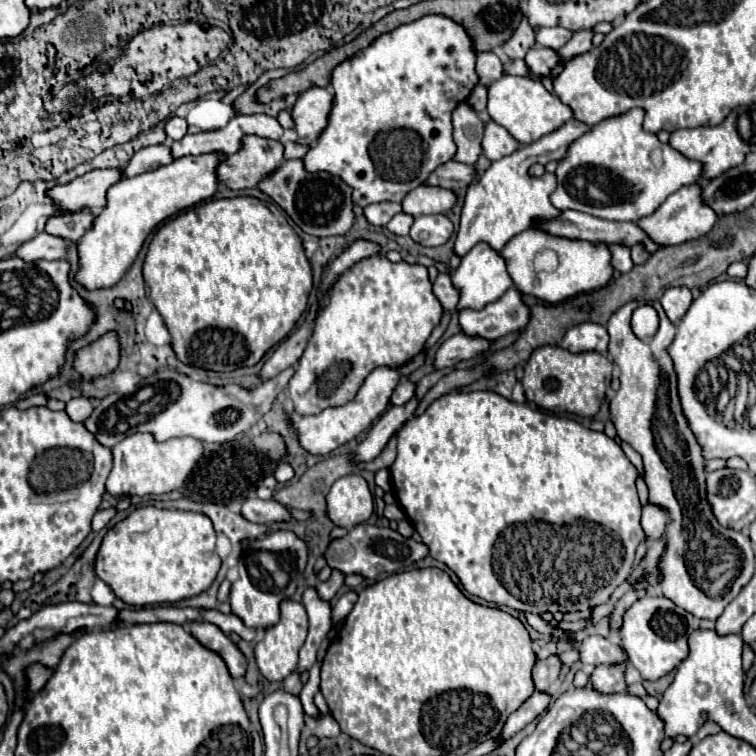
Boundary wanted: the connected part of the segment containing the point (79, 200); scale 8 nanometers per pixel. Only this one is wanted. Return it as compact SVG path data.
M99 169L77 177L67 185L57 185L49 191L49 197L63 211L81 211L85 207L93 211L105 209L105 195L113 183L121 181L121 169Z

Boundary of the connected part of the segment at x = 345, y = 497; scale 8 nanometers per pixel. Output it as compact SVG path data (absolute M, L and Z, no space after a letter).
M353 473L337 479L327 495L327 515L337 527L355 527L373 513L373 497L367 481Z

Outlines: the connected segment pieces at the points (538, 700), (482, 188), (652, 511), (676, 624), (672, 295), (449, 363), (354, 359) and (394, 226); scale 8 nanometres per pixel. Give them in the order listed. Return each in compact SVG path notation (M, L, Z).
M535 691L513 715L509 715L503 731L501 731L501 739L509 739L513 737L517 731L521 731L527 723L531 723L535 717L539 717L547 705L551 701L551 695L547 691Z
M573 119L573 121L567 121L555 133L545 135L539 141L531 143L529 147L523 147L513 155L493 161L491 167L477 179L477 183L467 189L461 221L459 221L459 233L455 239L455 253L463 257L479 241L487 241L495 251L501 251L501 247L505 247L505 243L509 243L513 235L519 235L521 231L537 223L557 219L561 211L555 209L549 199L557 185L557 179L553 177L553 173L531 177L529 168L535 163L545 165L550 161L563 159L573 139L579 139L581 135L585 135L585 131L589 131L589 125Z
M645 505L643 507L641 527L643 527L643 533L645 533L647 541L661 539L663 531L665 531L665 523L667 523L667 515L661 507L657 507L657 505Z
M645 597L635 601L623 613L623 625L619 629L621 647L627 653L629 663L641 673L643 679L655 681L673 671L687 655L687 637L699 625L699 621L685 609L677 607L667 597Z
M671 287L661 297L661 305L663 305L669 321L675 325L685 317L685 313L691 307L691 301L693 301L691 291L687 287Z
M453 335L451 339L447 339L437 355L435 355L435 365L437 369L445 369L445 367L453 367L459 361L465 359L473 359L485 351L491 349L491 339L469 339L469 335Z
M375 255L371 259L359 261L335 283L329 303L317 317L309 345L295 365L295 375L289 381L289 397L295 405L295 411L301 415L317 415L317 411L325 411L325 407L339 407L349 403L357 395L365 377L375 367L399 367L401 363L417 355L425 347L431 331L439 325L441 315L443 309L431 289L427 267L409 265L405 261L391 263L385 255Z
M397 213L389 223L387 223L387 229L395 235L407 235L409 233L409 227L413 223L413 217L407 215L407 213Z

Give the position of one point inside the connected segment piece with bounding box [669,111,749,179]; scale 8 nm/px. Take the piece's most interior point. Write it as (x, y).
(718, 148)

